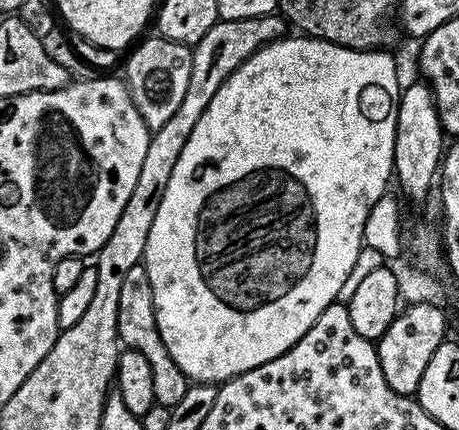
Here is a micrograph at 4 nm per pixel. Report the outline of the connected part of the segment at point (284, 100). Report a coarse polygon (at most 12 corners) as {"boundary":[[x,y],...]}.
{"boundary":[[384,49],[214,93],[142,262],[219,385],[289,351],[394,175]]}

